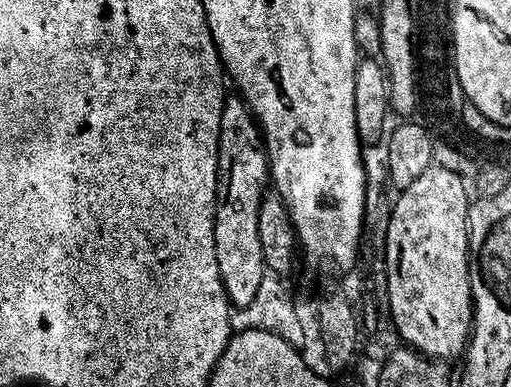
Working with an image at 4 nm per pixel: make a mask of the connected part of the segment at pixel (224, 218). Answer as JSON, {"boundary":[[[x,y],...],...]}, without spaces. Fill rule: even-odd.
{"boundary":[[[224,97],[221,108],[221,128],[219,129],[219,171],[217,172],[217,192],[215,193],[215,223],[213,240],[217,248],[217,268],[221,268],[221,280],[225,284],[227,299],[232,307],[238,308],[252,303],[253,296],[260,287],[265,273],[261,256],[261,236],[257,233],[257,212],[261,208],[265,191],[269,186],[267,146],[263,142],[263,132],[251,109],[242,97]]]}

